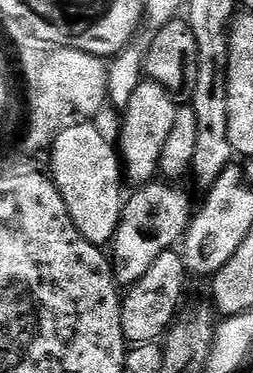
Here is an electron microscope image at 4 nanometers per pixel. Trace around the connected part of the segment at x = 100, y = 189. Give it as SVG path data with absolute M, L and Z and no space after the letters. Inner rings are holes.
M83 121L66 127L54 138L54 144L48 148L48 174L60 197L64 197L64 205L68 205L72 225L80 229L80 237L92 241L92 245L105 248L113 244L114 234L120 225L124 202L124 168L119 148L115 144L113 147L106 140L105 133L94 125L93 122Z

